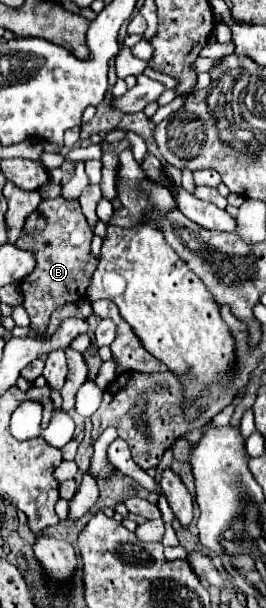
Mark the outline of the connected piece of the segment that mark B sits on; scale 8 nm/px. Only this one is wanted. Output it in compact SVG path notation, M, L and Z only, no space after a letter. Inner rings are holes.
M62 197L44 199L38 205L38 211L46 217L46 227L32 235L20 235L16 245L34 251L38 259L38 267L34 269L34 273L28 275L20 285L24 291L24 309L30 315L32 329L36 333L44 333L52 311L56 311L64 303L78 301L86 295L86 289L98 263L90 253L92 231L80 211L78 201L66 201Z

